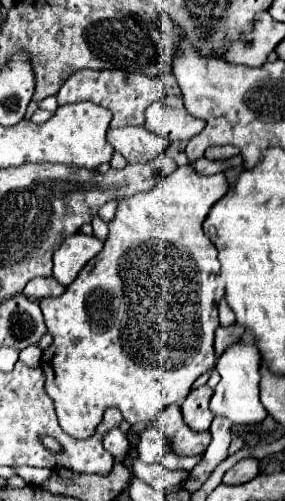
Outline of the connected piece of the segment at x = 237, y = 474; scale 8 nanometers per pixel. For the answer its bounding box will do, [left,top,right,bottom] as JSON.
[224,458,260,484]

